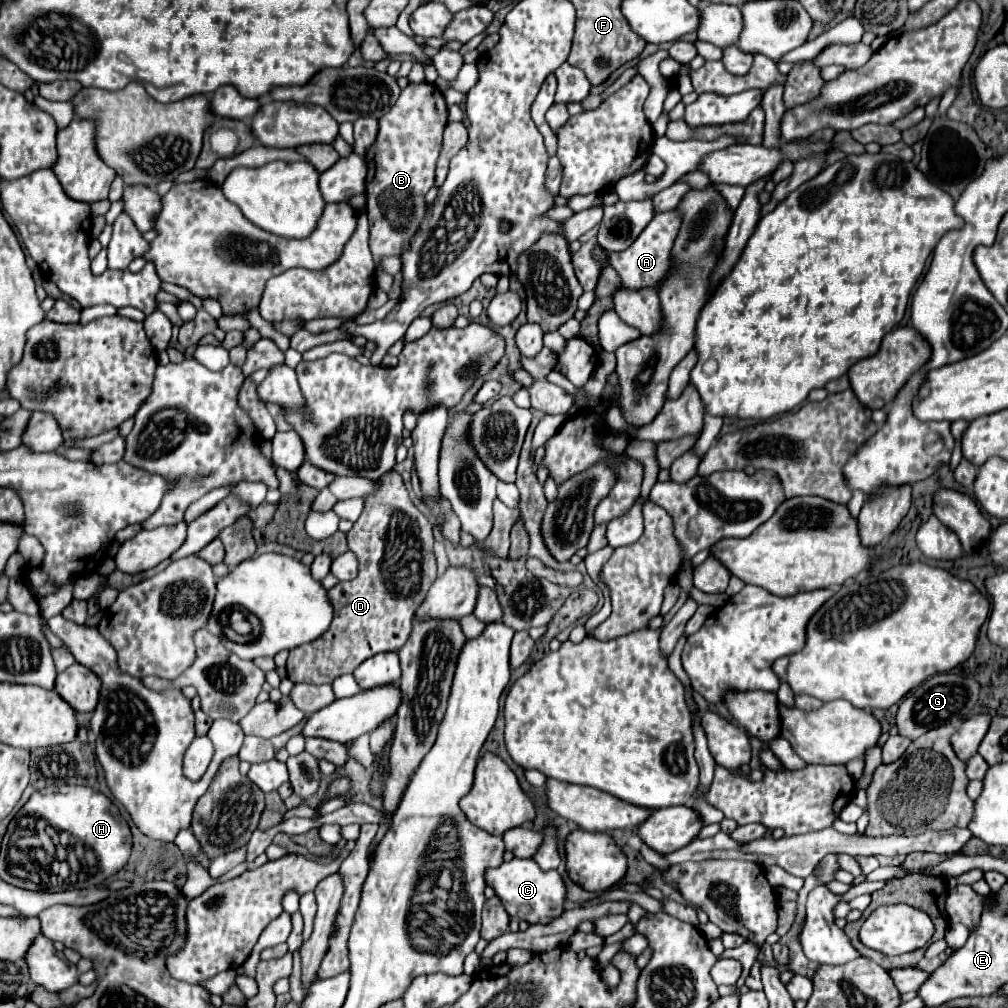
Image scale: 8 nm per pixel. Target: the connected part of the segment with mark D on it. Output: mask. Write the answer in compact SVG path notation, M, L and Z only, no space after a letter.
M386 472L380 478L380 488L376 494L366 498L362 516L354 522L352 530L346 534L350 552L356 554L360 562L360 572L350 582L340 582L336 588L328 590L330 600L334 602L334 622L322 638L310 642L310 646L298 646L290 650L288 656L288 678L292 682L306 684L332 684L334 678L342 674L352 674L358 664L378 652L396 652L404 646L412 630L412 616L424 602L428 588L436 578L436 558L432 552L434 544L434 526L432 522L412 504L400 474Z

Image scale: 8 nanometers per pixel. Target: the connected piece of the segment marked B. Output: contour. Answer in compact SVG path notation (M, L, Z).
M408 84L398 102L380 118L376 142L366 152L366 212L370 222L370 250L378 264L384 256L398 256L410 244L422 214L426 214L424 194L434 186L438 148L448 110L442 92L434 84Z

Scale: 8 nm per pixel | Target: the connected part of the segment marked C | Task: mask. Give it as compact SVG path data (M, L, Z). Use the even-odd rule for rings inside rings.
M512 858L510 862L502 862L498 868L488 868L484 872L484 878L506 906L506 912L510 916L518 916L520 920L526 920L528 924L546 924L564 912L562 904L566 898L566 886L560 874L556 870L542 872L534 860Z

